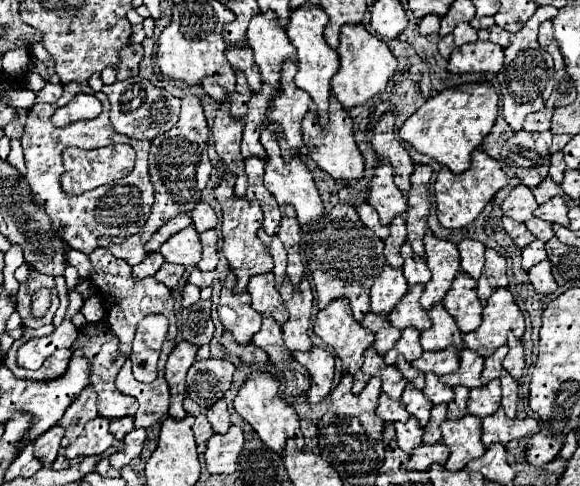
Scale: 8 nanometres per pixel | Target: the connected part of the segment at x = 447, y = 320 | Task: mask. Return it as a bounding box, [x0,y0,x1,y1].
[420,303,464,351]

